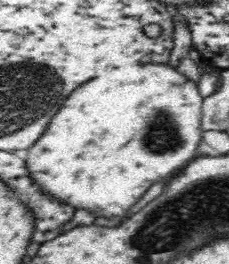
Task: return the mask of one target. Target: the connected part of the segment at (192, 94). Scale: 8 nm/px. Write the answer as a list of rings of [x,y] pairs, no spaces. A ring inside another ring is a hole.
[[[170,61],[131,64],[103,72],[67,96],[57,116],[49,122],[47,132],[27,150],[25,158],[29,174],[53,196],[73,206],[95,210],[99,216],[123,214],[151,184],[175,172],[195,156],[202,140],[204,99],[197,86],[197,82],[181,73]]]

